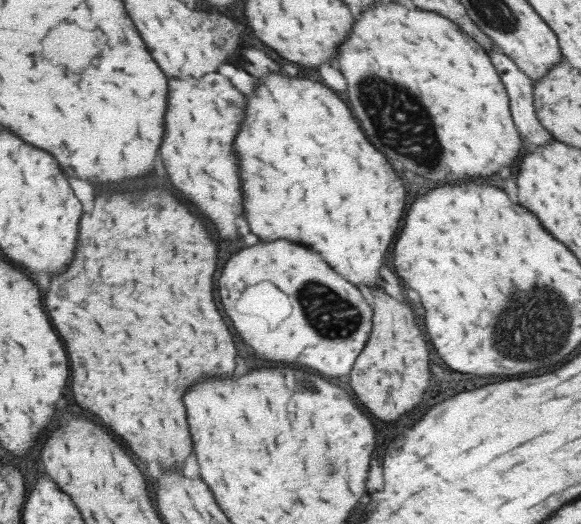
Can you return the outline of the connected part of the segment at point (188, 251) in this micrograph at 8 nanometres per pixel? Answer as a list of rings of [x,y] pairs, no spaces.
[[[146,189],[144,193],[104,191],[102,195],[98,195],[96,213],[90,213],[82,219],[82,243],[78,245],[76,261],[72,263],[68,273],[52,279],[52,287],[50,287],[50,295],[48,295],[48,303],[46,303],[50,309],[50,317],[54,319],[54,325],[58,327],[58,333],[66,339],[66,349],[70,351],[70,361],[74,363],[72,391],[74,391],[78,405],[84,407],[86,411],[92,411],[94,415],[98,415],[98,419],[102,419],[102,423],[106,423],[106,427],[110,427],[110,431],[114,431],[118,437],[122,437],[122,441],[136,453],[136,457],[140,459],[145,469],[146,463],[152,463],[152,461],[160,463],[162,467],[184,469],[186,459],[194,453],[194,443],[192,443],[188,417],[186,417],[184,393],[192,385],[196,385],[204,379],[204,371],[206,371],[206,379],[232,377],[236,371],[236,363],[238,363],[236,361],[238,349],[234,345],[232,331],[228,329],[228,325],[218,309],[216,297],[214,297],[214,273],[218,271],[218,243],[214,241],[214,235],[208,229],[208,223],[200,215],[196,215],[192,209],[180,207],[180,203],[182,201],[166,189]]]

